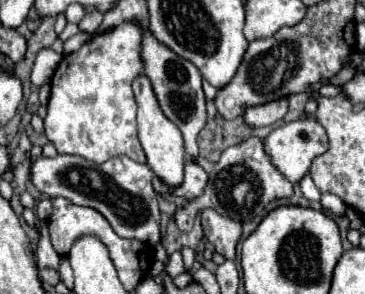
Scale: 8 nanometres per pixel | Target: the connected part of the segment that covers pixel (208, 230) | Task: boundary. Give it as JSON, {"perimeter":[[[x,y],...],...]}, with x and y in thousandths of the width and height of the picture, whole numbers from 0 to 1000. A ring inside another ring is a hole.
{"perimeter":[[[564,707],[553,721],[553,776],[597,864],[625,884],[647,878],[647,830],[663,803],[663,755],[619,741],[581,707]]]}

